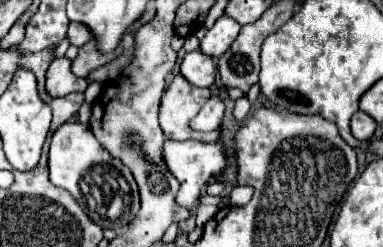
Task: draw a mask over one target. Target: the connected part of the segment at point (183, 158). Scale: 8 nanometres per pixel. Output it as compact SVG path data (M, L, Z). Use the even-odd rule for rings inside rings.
M165 138L161 152L163 152L165 166L181 182L181 190L177 194L177 204L181 204L185 208L195 208L196 226L203 228L219 211L217 206L201 204L199 194L209 184L211 176L217 176L227 166L227 160L225 160L221 146L219 144L203 144L203 142L195 142L195 140L179 142L179 140L167 140Z

